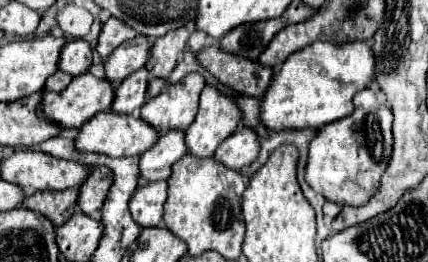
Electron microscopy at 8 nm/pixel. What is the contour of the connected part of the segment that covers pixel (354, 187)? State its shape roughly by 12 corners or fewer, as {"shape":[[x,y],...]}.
{"shape":[[371,91],[319,129],[307,183],[365,205],[393,149],[391,109]]}

